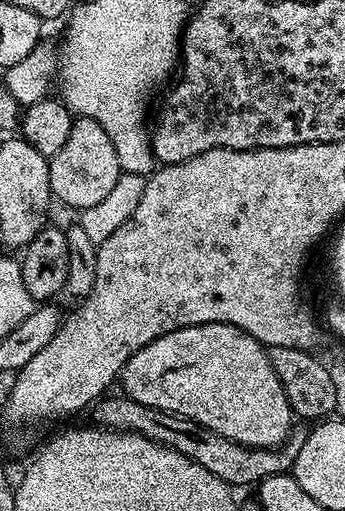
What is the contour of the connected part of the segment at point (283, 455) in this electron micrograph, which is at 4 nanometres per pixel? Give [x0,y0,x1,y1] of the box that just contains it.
[96,393,306,489]

